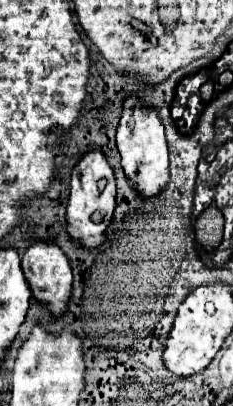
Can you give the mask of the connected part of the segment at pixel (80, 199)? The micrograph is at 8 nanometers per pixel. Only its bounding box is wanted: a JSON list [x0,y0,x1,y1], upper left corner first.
[66,151,116,249]

